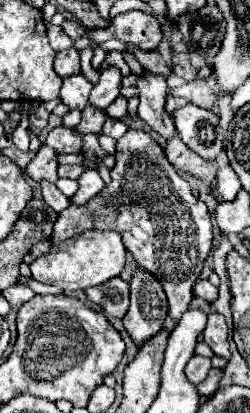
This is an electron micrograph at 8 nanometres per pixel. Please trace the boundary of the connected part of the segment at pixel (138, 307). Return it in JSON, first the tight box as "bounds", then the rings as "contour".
{"bounds":[122,268,168,346],"contour":[[[136,268],[130,280],[130,308],[122,318],[124,328],[140,346],[164,326],[166,316],[168,302],[162,284],[144,268]]]}

